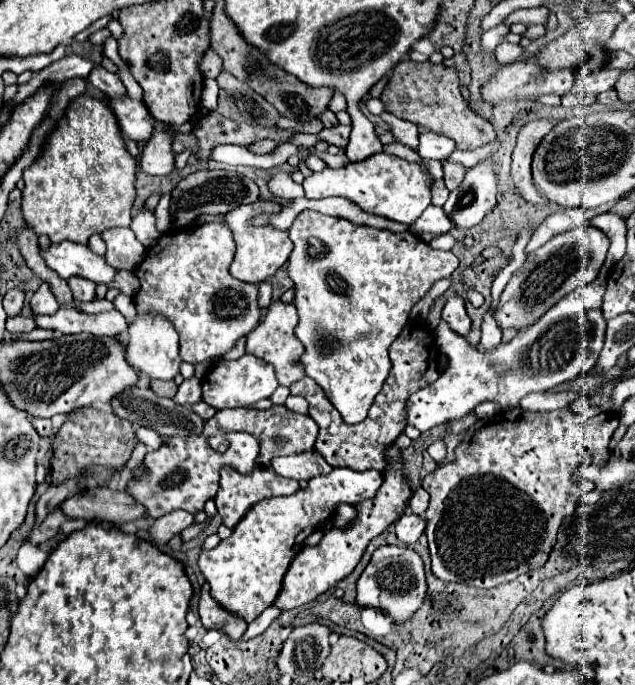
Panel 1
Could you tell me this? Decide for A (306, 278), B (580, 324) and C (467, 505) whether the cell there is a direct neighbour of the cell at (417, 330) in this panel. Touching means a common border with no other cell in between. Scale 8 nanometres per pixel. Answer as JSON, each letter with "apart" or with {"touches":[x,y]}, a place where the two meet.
{"A":{"touches":[373,398]},"B":{"touches":[414,393]},"C":"apart"}

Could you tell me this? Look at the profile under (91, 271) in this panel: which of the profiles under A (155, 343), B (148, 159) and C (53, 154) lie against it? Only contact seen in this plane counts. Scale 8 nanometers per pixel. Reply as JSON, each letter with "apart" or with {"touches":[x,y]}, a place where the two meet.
{"A":"apart","B":"apart","C":{"touches":[69,241]}}

